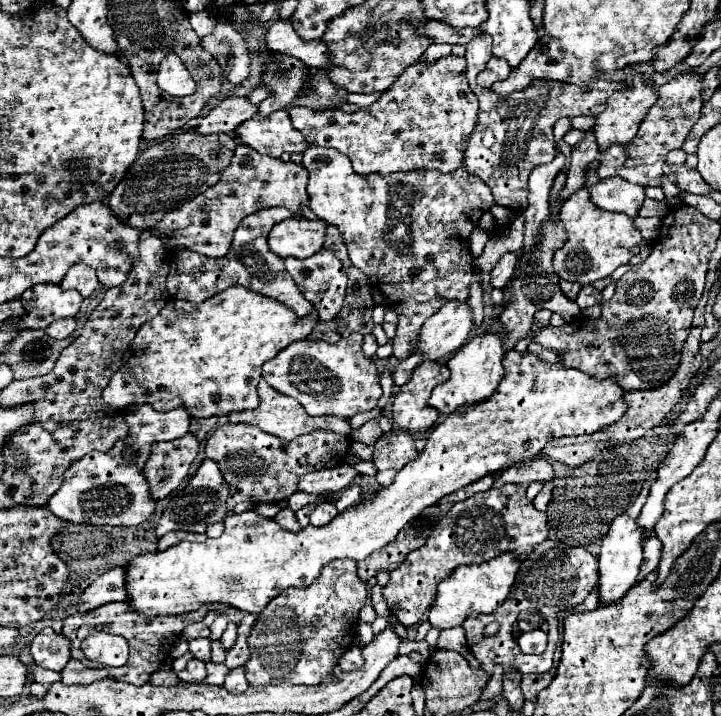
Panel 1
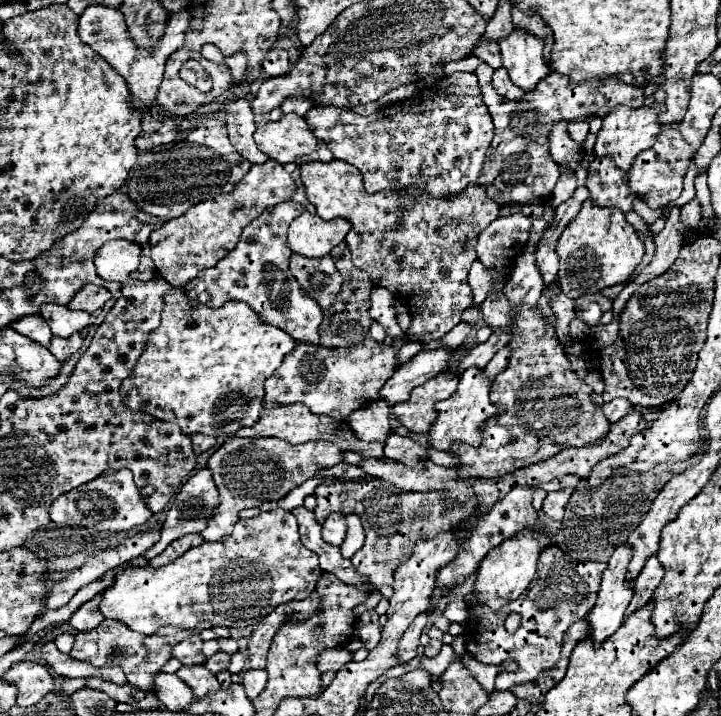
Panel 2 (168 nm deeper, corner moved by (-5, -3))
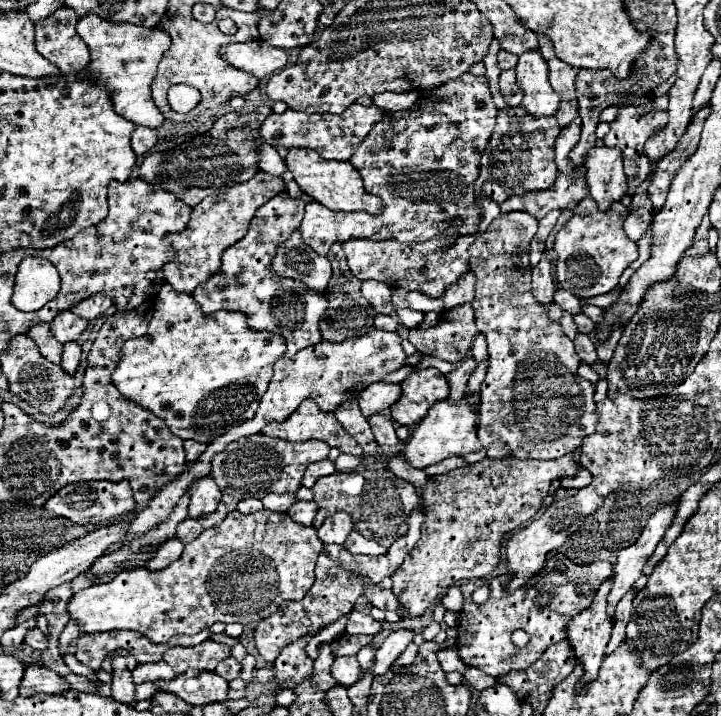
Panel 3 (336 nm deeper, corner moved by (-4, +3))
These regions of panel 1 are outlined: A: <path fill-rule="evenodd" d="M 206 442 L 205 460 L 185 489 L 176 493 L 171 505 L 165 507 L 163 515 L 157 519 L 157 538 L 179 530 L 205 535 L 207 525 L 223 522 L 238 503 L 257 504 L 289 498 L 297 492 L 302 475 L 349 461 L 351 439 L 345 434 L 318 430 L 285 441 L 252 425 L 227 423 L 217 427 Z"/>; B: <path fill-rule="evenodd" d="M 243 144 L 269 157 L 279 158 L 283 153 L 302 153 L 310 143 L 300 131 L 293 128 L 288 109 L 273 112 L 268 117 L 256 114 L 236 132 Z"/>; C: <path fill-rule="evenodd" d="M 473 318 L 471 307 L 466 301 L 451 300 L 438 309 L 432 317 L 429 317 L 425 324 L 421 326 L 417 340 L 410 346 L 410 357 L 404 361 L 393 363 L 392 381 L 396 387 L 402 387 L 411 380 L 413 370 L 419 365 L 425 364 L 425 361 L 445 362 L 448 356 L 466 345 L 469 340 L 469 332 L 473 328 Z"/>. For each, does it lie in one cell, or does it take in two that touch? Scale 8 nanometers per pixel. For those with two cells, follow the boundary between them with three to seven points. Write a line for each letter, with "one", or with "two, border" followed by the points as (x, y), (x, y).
A: two, border (206, 459), (217, 465), (228, 487), (225, 505), (227, 512)
B: one
C: one

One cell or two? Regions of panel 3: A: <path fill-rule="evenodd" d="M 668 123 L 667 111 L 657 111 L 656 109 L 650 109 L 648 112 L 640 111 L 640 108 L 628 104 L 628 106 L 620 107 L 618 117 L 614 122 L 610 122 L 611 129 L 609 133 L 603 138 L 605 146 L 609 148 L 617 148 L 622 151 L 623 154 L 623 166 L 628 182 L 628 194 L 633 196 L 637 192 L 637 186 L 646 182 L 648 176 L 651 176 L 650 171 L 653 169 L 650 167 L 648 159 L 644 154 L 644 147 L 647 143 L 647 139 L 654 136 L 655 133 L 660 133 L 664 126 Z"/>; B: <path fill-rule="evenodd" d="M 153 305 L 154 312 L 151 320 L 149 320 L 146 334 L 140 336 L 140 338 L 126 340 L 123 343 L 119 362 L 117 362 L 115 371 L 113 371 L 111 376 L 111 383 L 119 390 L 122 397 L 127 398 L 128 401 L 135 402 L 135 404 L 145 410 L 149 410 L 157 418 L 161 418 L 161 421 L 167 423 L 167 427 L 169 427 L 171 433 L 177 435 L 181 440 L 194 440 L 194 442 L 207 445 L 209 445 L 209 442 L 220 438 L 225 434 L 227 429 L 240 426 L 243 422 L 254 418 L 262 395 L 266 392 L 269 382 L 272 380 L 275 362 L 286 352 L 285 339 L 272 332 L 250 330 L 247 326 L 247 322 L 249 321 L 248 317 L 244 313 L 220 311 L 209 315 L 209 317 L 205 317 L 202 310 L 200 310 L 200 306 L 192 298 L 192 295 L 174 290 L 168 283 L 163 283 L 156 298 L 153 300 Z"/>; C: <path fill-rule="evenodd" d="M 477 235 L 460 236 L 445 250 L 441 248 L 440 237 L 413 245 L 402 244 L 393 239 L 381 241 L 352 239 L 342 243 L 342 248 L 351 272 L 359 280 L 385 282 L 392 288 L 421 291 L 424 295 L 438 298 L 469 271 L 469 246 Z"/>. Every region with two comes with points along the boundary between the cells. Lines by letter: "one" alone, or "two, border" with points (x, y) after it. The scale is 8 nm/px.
A: one
B: one
C: one

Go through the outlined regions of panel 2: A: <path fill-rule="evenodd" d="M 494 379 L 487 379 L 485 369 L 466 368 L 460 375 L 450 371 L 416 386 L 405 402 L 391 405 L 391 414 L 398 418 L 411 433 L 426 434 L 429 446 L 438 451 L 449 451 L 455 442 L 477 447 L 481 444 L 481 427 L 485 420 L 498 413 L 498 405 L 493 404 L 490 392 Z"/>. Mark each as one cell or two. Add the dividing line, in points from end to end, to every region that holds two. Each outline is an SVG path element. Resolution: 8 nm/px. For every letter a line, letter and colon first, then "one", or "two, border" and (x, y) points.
A: two, border (459, 375), (454, 391), (434, 405), (437, 418), (430, 425), (427, 435)

